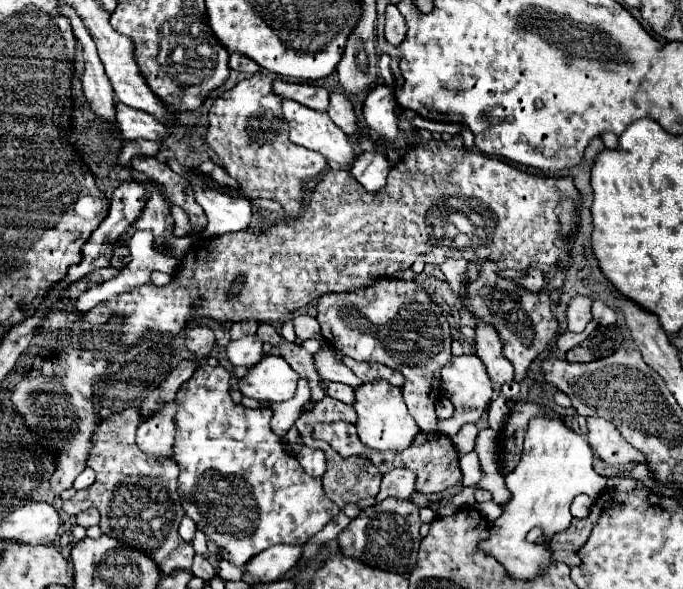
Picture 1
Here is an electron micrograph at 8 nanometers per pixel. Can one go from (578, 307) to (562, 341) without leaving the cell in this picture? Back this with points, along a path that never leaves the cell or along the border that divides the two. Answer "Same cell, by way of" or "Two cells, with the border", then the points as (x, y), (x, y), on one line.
Two cells, with the border (566, 329), (574, 333), (582, 333), (585, 330), (587, 324), (591, 322), (592, 318)

